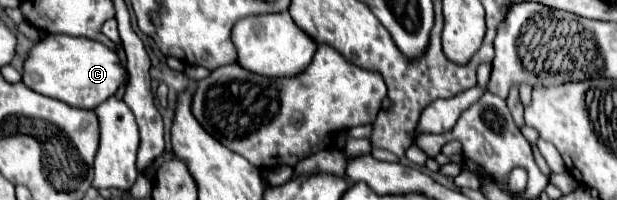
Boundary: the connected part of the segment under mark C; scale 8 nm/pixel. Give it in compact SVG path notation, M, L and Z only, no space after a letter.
M46 34L40 38L28 52L22 68L22 82L28 88L86 110L92 110L108 96L114 96L122 80L124 68L116 52L90 38L72 38L64 34Z

